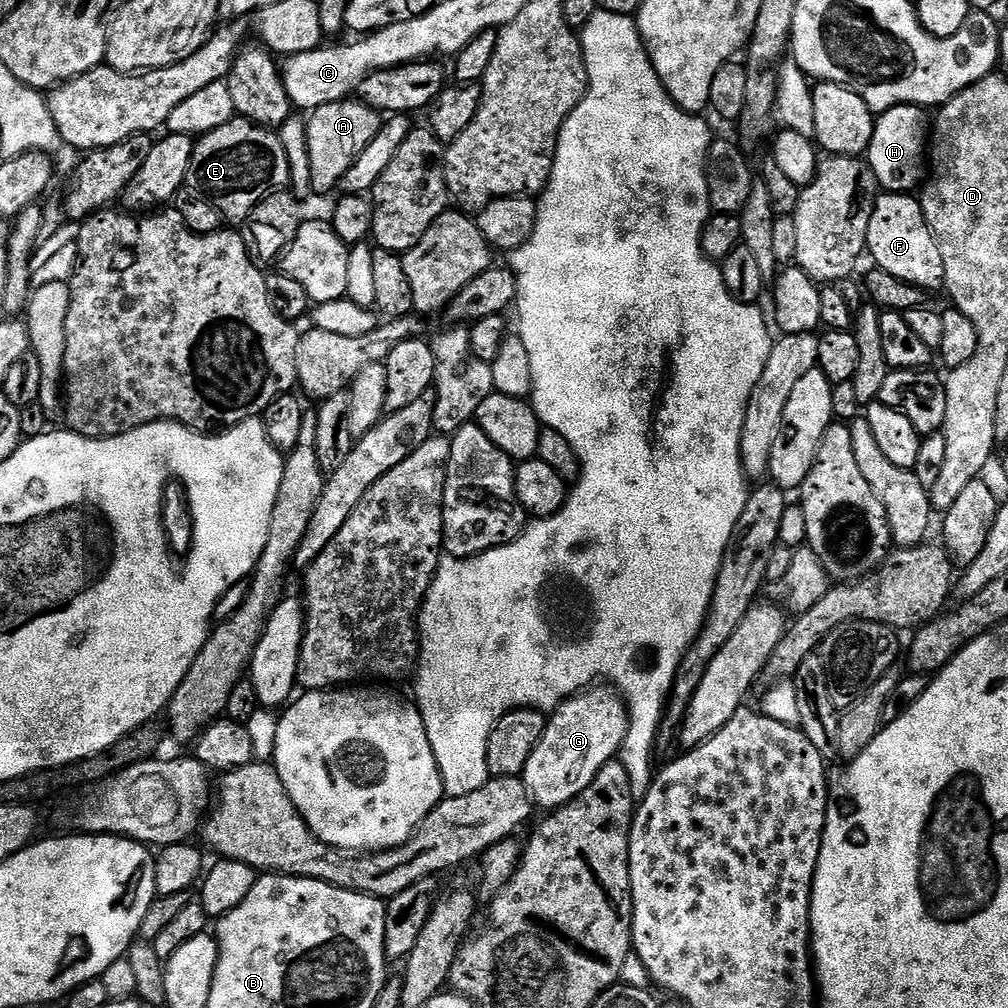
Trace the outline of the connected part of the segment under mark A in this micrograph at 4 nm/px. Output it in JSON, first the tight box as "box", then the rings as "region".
{"box":[306,98,382,193],"region":[[[349,98],[311,109],[306,123],[313,193],[335,193],[341,178],[346,174],[346,170],[350,170],[358,154],[362,154],[362,150],[366,150],[366,146],[374,142],[382,123],[382,116],[370,106],[366,106],[363,100]]]}

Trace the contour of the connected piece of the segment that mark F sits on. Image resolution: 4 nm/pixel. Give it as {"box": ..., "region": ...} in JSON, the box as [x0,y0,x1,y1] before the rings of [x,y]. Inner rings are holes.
{"box":[867,194,944,290],"region":[[[880,194],[875,197],[872,206],[872,217],[868,223],[867,255],[872,255],[872,264],[886,270],[886,274],[894,274],[894,278],[902,278],[902,282],[913,284],[916,288],[931,290],[940,288],[944,283],[944,263],[936,236],[928,228],[924,211],[919,199],[912,194]]]}

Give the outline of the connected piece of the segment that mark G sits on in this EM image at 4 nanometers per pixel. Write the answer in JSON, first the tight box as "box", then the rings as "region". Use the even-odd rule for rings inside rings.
{"box":[522,686,628,810],"region":[[[593,686],[569,696],[547,717],[544,733],[526,762],[522,779],[537,809],[555,810],[568,804],[624,747],[628,710],[611,687]]]}

